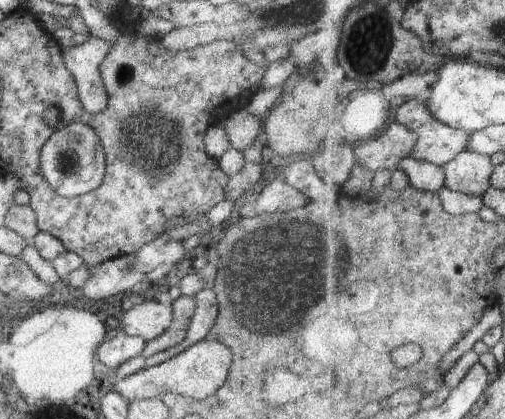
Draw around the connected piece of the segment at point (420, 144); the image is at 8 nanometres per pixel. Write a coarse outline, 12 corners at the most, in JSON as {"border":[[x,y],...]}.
{"border":[[429,99],[400,102],[396,121],[419,133],[412,156],[441,167],[473,134],[437,119]]}

